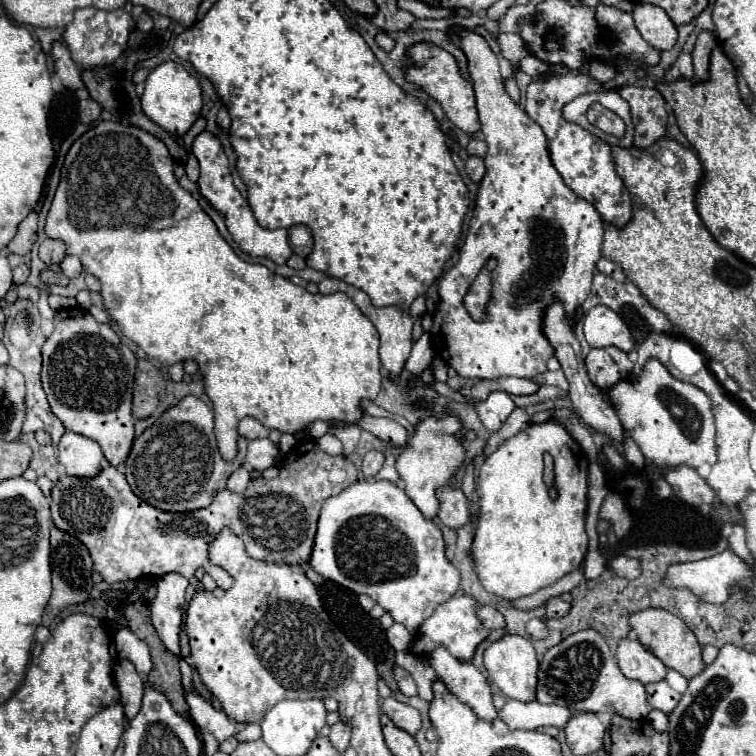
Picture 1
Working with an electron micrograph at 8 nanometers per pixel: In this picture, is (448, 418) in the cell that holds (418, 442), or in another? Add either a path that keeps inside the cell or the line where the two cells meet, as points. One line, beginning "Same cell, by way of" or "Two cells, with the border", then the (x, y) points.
Same cell, by way of (430, 424)

